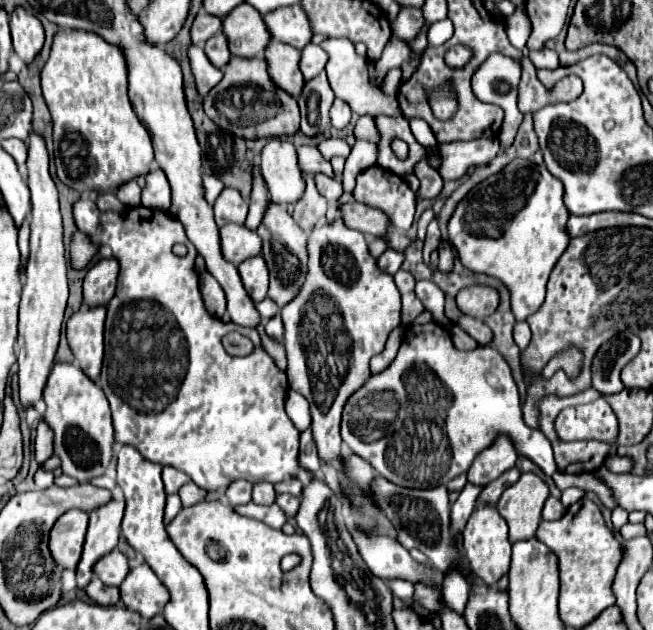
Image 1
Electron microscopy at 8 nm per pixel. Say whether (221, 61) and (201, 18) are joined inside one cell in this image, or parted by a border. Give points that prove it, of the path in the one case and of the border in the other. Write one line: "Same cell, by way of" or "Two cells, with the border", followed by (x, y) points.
Two cells, with the border (202, 46), (206, 43), (206, 40), (208, 40), (208, 38), (211, 38), (212, 36), (215, 36), (216, 34), (222, 32)

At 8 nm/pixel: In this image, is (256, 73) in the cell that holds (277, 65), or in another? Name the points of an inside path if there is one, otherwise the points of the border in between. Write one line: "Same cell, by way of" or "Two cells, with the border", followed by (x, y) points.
Two cells, with the border (263, 56), (266, 59), (267, 71), (272, 82), (277, 87), (280, 87), (280, 90), (287, 91), (289, 95), (296, 98)

